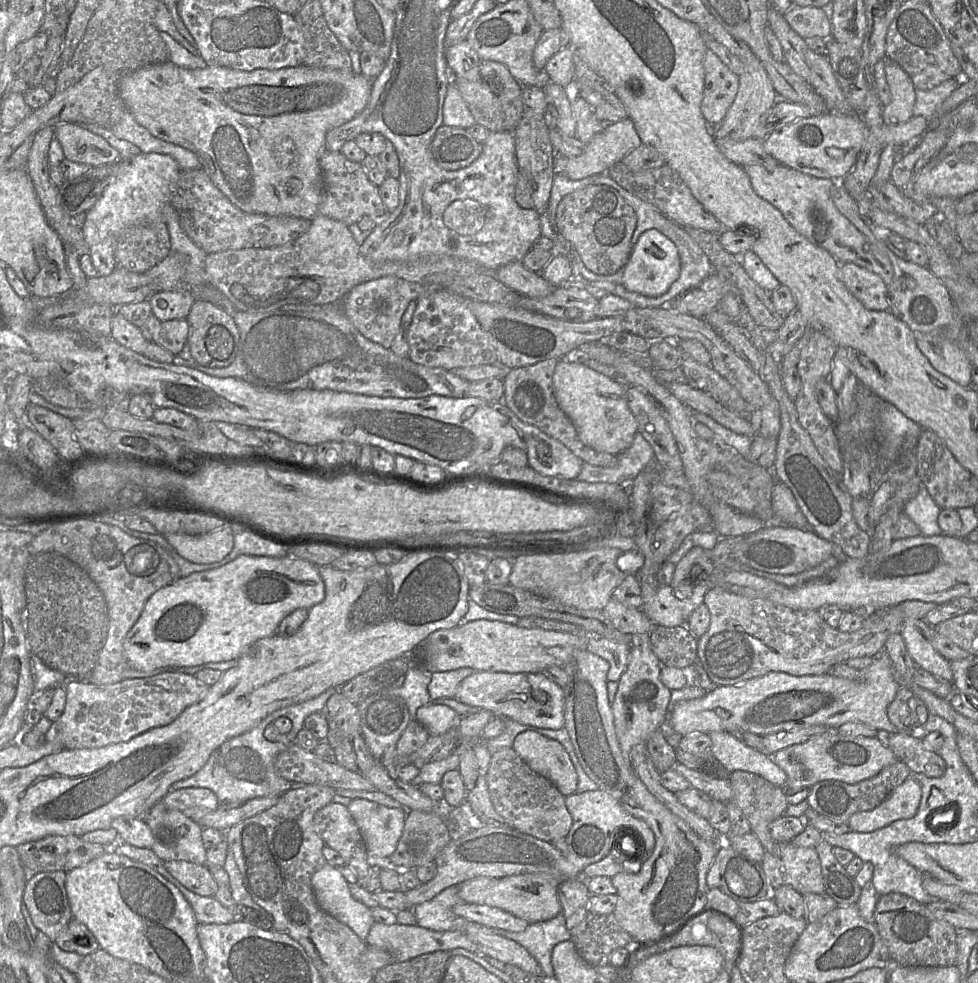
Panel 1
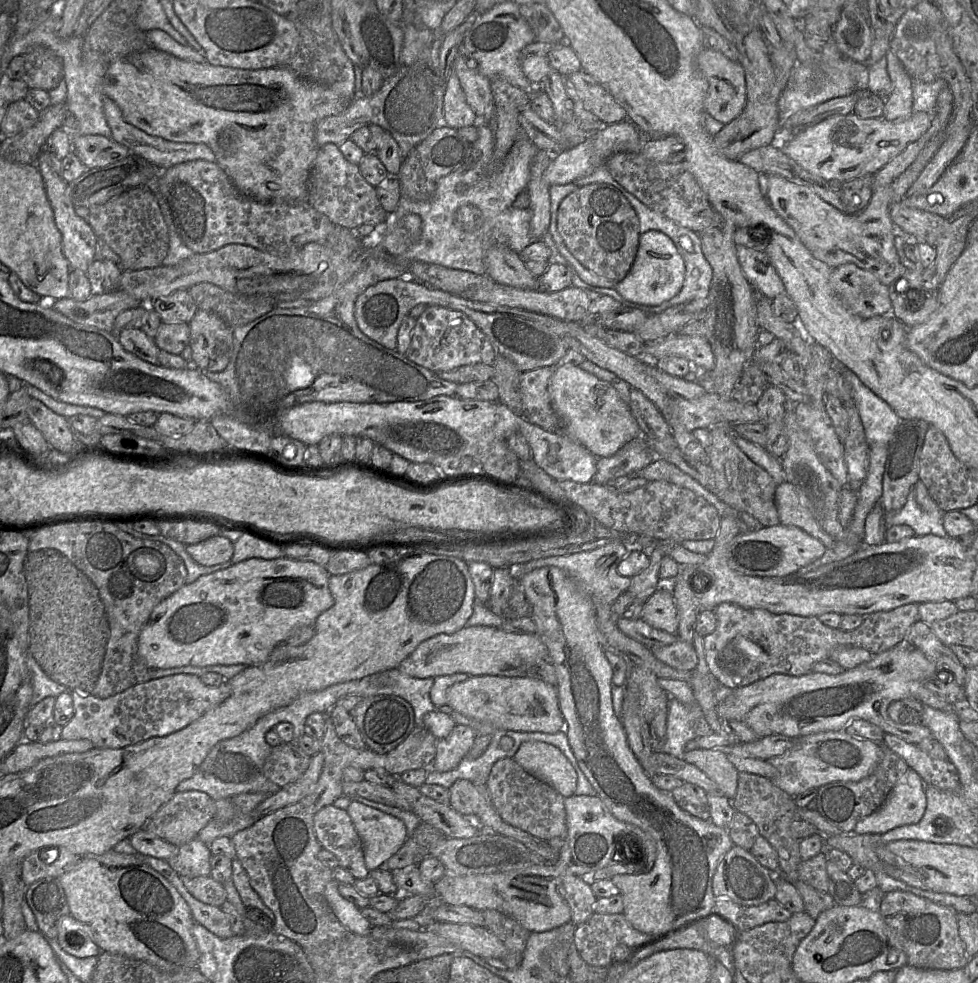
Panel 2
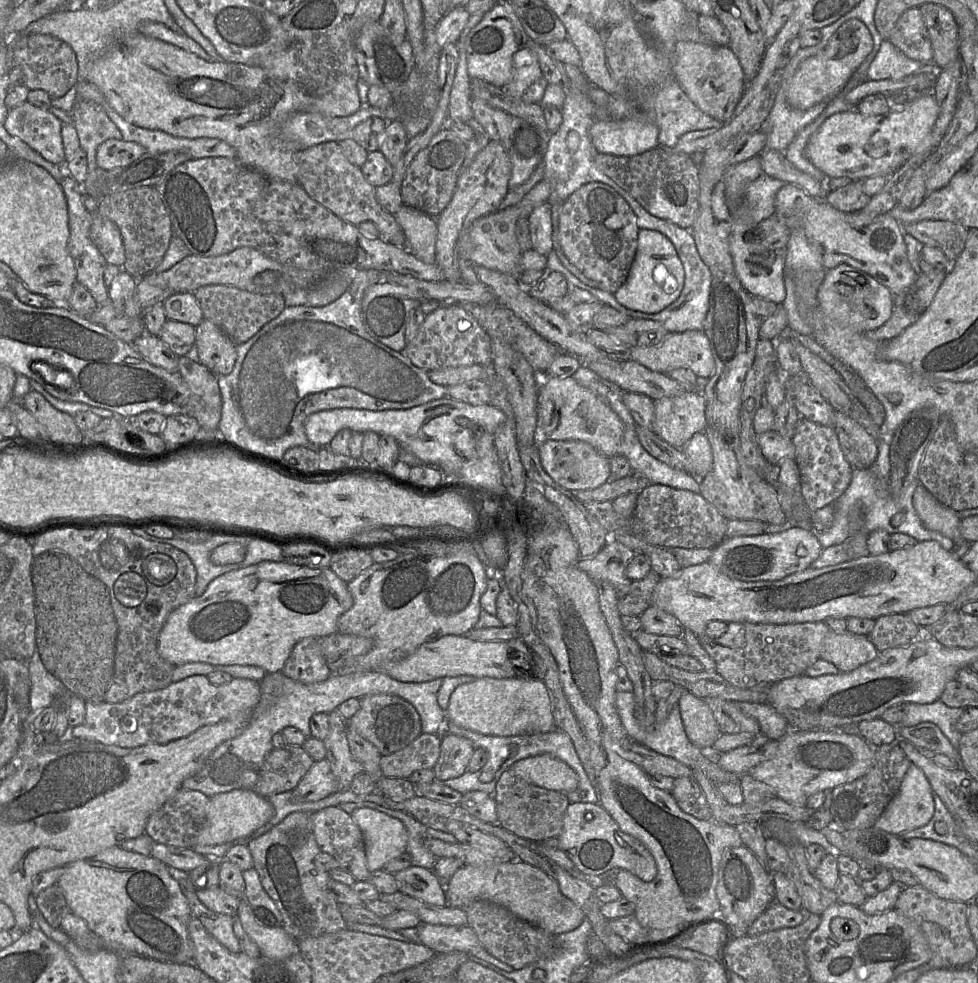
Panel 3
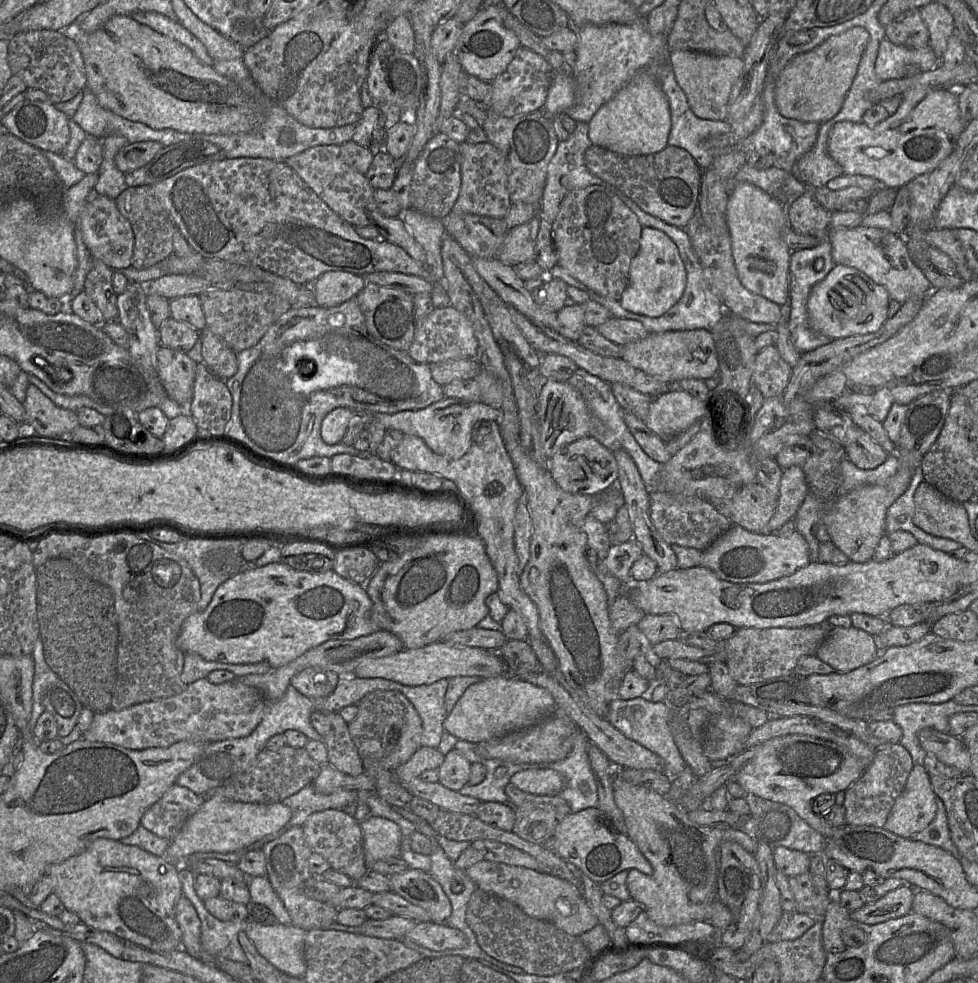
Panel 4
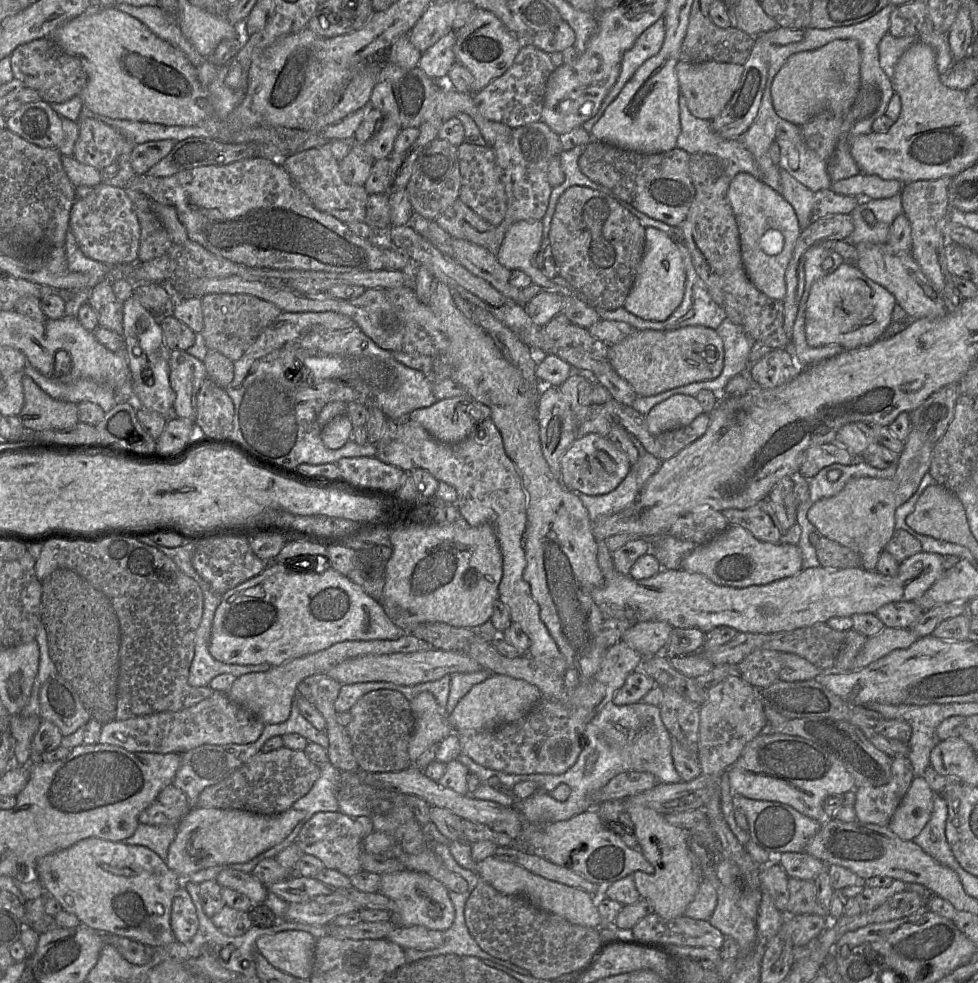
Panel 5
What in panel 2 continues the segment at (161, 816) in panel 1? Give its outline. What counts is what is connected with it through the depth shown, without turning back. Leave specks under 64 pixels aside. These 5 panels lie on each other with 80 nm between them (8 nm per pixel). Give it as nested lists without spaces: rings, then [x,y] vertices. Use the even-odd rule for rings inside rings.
[[[198,837],[178,847],[178,854],[168,860],[181,876],[195,878],[211,875],[211,850]]]

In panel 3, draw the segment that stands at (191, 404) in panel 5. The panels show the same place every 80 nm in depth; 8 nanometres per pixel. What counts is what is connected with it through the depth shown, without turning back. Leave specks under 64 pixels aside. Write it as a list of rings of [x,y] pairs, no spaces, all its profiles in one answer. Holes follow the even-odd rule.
[[[144,332],[131,345],[152,365],[160,367],[170,373],[177,373],[180,357],[158,336]]]

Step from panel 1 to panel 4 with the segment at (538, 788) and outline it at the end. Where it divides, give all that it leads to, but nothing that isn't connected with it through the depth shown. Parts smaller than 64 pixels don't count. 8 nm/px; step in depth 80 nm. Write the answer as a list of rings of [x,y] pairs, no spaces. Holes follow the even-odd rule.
[[[511,782],[504,791],[515,814],[512,832],[535,844],[552,838],[557,825],[571,813],[569,805],[559,795],[527,793]]]

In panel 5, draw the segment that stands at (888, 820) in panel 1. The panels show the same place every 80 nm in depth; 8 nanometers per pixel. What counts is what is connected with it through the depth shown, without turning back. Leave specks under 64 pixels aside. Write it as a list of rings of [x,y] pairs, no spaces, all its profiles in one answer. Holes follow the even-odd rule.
[[[915,776],[888,827],[901,839],[913,841],[931,818],[934,796],[924,776]]]

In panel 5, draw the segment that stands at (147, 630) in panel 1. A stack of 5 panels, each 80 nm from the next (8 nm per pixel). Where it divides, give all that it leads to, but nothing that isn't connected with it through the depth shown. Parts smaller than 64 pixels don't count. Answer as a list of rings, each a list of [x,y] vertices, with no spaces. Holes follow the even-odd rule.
[[[274,562],[268,565],[259,575],[239,584],[221,596],[221,601],[215,611],[212,623],[209,652],[213,658],[226,664],[269,664],[271,667],[277,667],[291,660],[302,658],[327,649],[339,642],[358,640],[397,640],[404,635],[406,635],[406,633],[393,624],[387,617],[379,601],[370,597],[361,587],[354,584],[346,576],[343,576],[331,567],[328,570],[325,569],[322,573],[309,573],[302,570],[294,570],[284,564]]]

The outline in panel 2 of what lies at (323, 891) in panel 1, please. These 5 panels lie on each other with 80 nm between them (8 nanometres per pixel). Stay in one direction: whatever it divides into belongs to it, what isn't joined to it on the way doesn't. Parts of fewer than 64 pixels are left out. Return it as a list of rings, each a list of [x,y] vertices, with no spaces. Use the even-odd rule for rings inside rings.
[[[331,880],[325,887],[325,897],[340,923],[350,932],[371,936],[373,926],[361,914],[361,910],[343,898],[338,891],[339,882]]]

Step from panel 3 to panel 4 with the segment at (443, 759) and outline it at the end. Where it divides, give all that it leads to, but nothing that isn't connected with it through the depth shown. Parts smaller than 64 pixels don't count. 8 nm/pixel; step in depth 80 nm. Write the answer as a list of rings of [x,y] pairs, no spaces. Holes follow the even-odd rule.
[[[452,749],[439,767],[438,782],[451,790],[459,791],[468,784],[471,765],[459,750]]]

